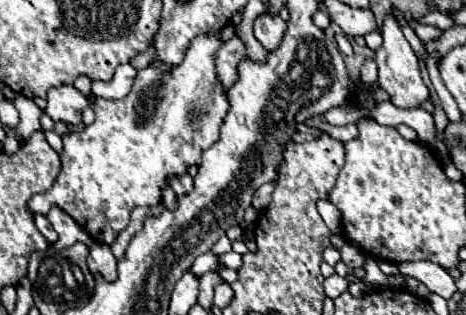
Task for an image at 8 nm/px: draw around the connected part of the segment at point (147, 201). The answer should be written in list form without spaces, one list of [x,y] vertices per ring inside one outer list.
[[[221,31],[195,37],[185,59],[173,69],[147,65],[137,69],[137,77],[127,97],[95,99],[95,121],[77,133],[63,135],[61,173],[51,189],[29,199],[29,213],[45,215],[51,205],[69,213],[93,241],[113,245],[115,237],[129,225],[131,209],[137,205],[157,205],[169,177],[187,175],[191,165],[201,163],[203,149],[215,143],[213,133],[221,129],[229,111],[229,97],[217,81],[215,55],[223,45]]]

